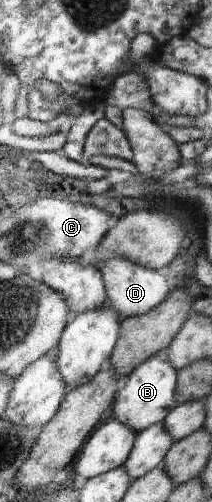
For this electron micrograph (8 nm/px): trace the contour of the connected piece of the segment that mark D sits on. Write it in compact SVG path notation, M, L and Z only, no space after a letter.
M127 259L108 261L105 266L103 265L102 276L106 280L109 305L119 314L121 320L153 311L167 300L172 288L162 272L132 263Z

